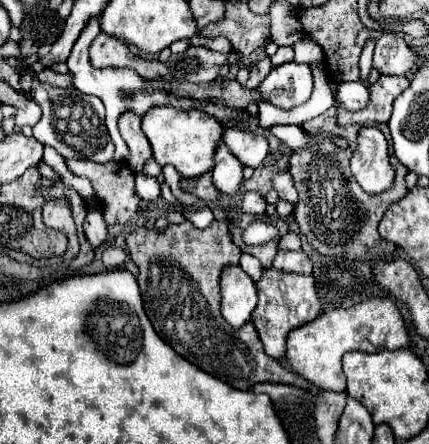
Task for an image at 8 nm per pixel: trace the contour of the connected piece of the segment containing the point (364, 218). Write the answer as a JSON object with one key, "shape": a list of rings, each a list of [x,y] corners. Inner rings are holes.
{"shape":[[[329,108],[321,116],[303,124],[303,130],[307,136],[311,136],[319,142],[319,148],[315,150],[315,154],[311,154],[309,150],[293,152],[293,156],[289,160],[289,174],[295,182],[297,192],[299,192],[299,202],[297,202],[293,216],[299,224],[301,234],[305,234],[311,248],[323,256],[339,256],[339,258],[359,260],[359,262],[373,262],[377,258],[379,260],[393,258],[397,246],[393,242],[383,240],[377,232],[377,226],[383,218],[383,212],[389,208],[389,204],[403,198],[409,192],[405,186],[405,176],[409,170],[403,164],[397,164],[397,160],[395,160],[395,184],[393,184],[393,188],[389,188],[381,194],[369,194],[357,184],[357,180],[353,180],[351,170],[349,170],[349,160],[351,160],[355,146],[357,146],[357,132],[359,132],[357,124],[339,126],[337,124],[337,110]],[[319,130],[347,138],[349,148],[341,150],[335,144],[325,142],[319,136]]]}

